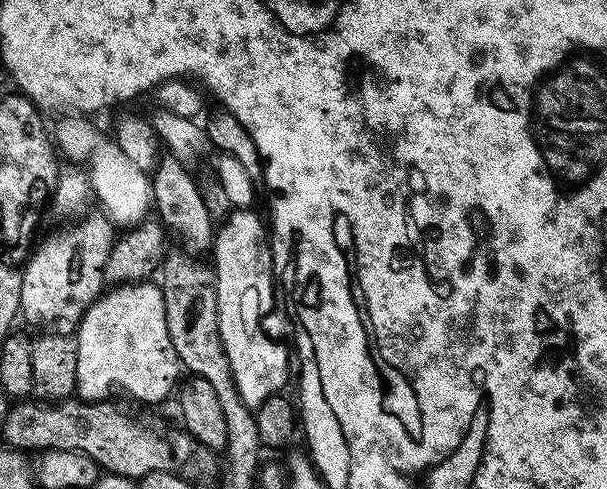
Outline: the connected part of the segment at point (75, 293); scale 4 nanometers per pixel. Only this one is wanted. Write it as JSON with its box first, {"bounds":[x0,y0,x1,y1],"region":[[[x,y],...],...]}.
{"bounds":[20,214,116,329],"region":[[[92,214],[48,236],[27,258],[20,285],[20,315],[32,326],[50,329],[53,323],[77,324],[95,299],[103,294],[106,283],[104,267],[114,247],[116,227],[105,214]]]}

